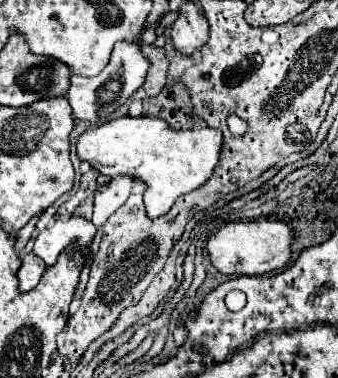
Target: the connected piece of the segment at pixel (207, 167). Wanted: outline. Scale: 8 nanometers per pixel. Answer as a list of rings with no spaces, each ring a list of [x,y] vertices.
[[[123,116],[103,122],[91,130],[85,130],[77,138],[77,156],[87,160],[95,170],[105,176],[129,174],[147,184],[145,208],[149,218],[163,216],[173,202],[199,188],[209,180],[213,168],[219,160],[223,136],[219,130],[199,128],[199,130],[171,130],[165,120],[151,116]]]

